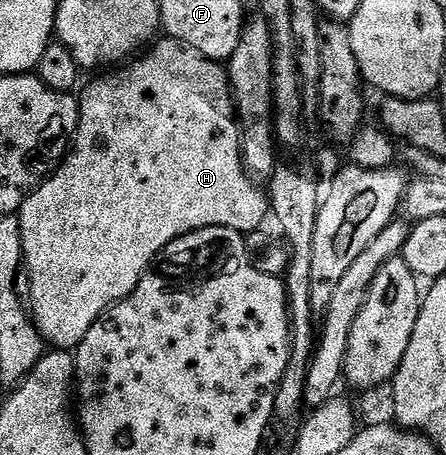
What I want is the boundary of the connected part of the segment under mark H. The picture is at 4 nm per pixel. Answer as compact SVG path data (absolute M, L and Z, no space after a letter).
M161 37L158 38L156 42L148 48L148 50L144 53L138 54L132 61L126 62L124 65L118 66L116 69L110 70L108 73L102 75L105 75L102 79L95 80L85 92L83 92L84 90L80 92L79 102L81 104L81 112L79 113L79 121L77 122L77 134L73 137L71 150L66 154L61 166L58 167L57 170L41 184L41 186L36 187L36 189L31 192L19 212L19 218L21 220L21 258L23 260L23 275L24 278L25 275L29 278L29 295L27 291L27 306L29 314L34 325L37 327L37 332L41 334L41 338L45 340L46 344L48 344L50 348L68 352L72 352L81 344L83 337L87 337L87 329L91 329L91 325L95 325L95 321L102 315L102 313L104 313L104 311L114 307L120 299L125 299L132 293L132 291L134 291L135 288L137 288L139 281L143 277L143 273L147 268L149 268L153 258L167 245L171 245L173 241L192 233L192 231L203 230L208 227L230 227L231 229L242 233L249 233L249 231L255 230L256 227L264 221L265 215L267 219L267 216L270 214L269 200L266 192L262 190L262 188L260 191L260 189L256 187L258 184L255 182L254 176L250 175L249 172L245 170L245 162L241 160L241 128L237 121L233 93L229 90L229 76L226 68L222 66L218 60L203 57L197 51L192 51L190 47L185 46L184 43L177 42L175 39Z

